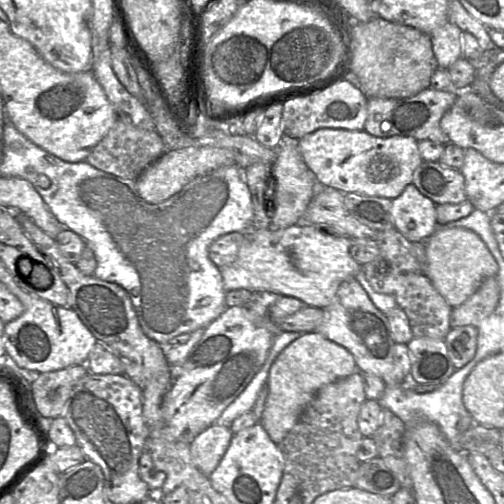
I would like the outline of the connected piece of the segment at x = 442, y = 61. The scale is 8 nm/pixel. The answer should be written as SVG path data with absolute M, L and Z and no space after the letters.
M448 21L430 34L438 68L448 69L462 57L462 33L457 25Z

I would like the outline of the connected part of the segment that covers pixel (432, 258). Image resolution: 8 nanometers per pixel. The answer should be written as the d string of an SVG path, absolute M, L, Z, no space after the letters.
M438 226L425 241L425 275L453 308L464 303L488 277L498 274L497 263L482 239L473 231Z

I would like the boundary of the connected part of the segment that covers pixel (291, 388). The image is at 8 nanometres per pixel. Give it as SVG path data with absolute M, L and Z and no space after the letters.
M318 332L303 333L280 352L270 367L268 395L260 424L273 442L280 443L320 388L357 370L355 359L346 348Z

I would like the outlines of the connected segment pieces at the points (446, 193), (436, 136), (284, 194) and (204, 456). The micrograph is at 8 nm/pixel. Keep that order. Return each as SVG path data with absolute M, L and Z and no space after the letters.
M423 160L414 171L412 183L436 205L457 204L467 199L461 172L438 161Z
M427 88L407 98L368 98L364 131L375 137L409 136L417 141L432 140L445 145L447 134L441 129L443 115L453 106L459 92L454 89Z
M283 136L278 146L277 156L272 164L271 179L265 186L264 201L268 214L272 216L267 229L282 229L295 225L302 220L304 212L314 197L316 177L307 167L299 152L299 139Z
M213 424L203 430L191 443L192 461L207 477L220 463L230 445L233 434L230 427Z

